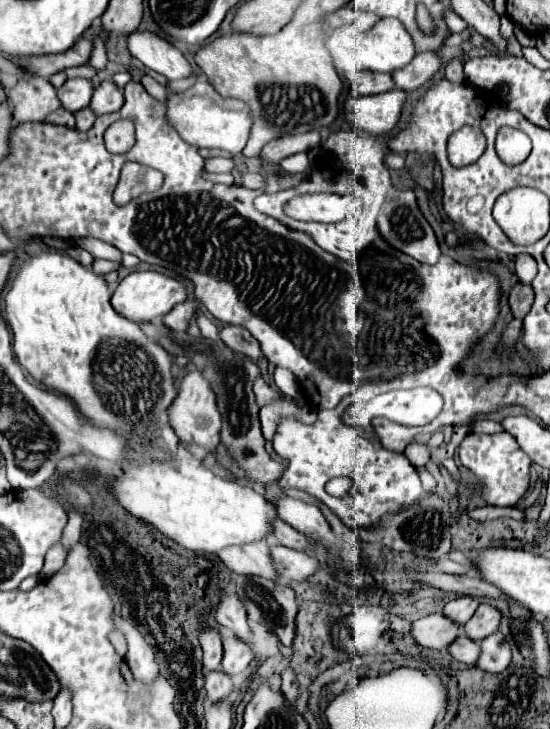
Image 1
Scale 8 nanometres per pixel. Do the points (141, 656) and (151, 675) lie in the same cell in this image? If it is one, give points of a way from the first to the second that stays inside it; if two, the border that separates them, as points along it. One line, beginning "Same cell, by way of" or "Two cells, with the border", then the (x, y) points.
Same cell, by way of (144, 666)

